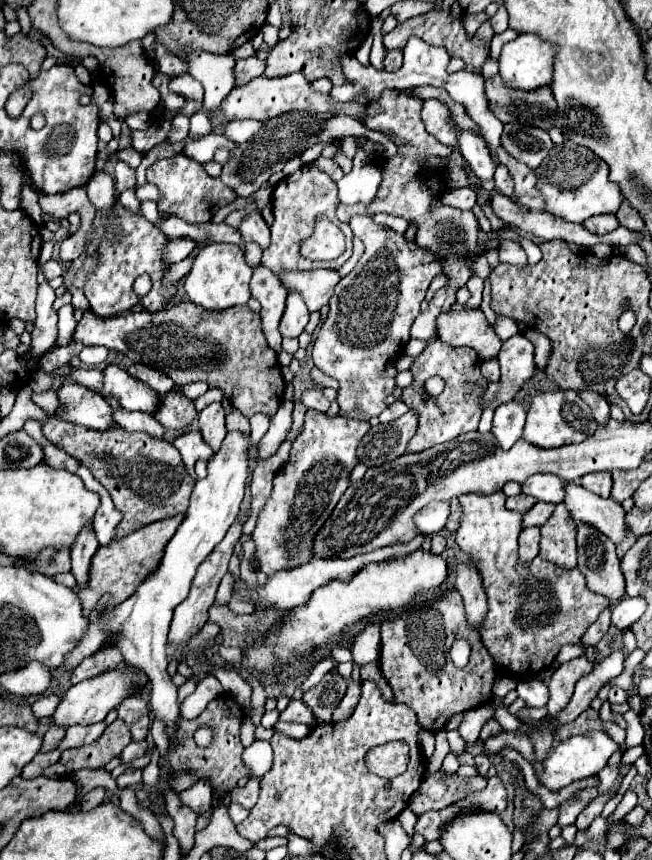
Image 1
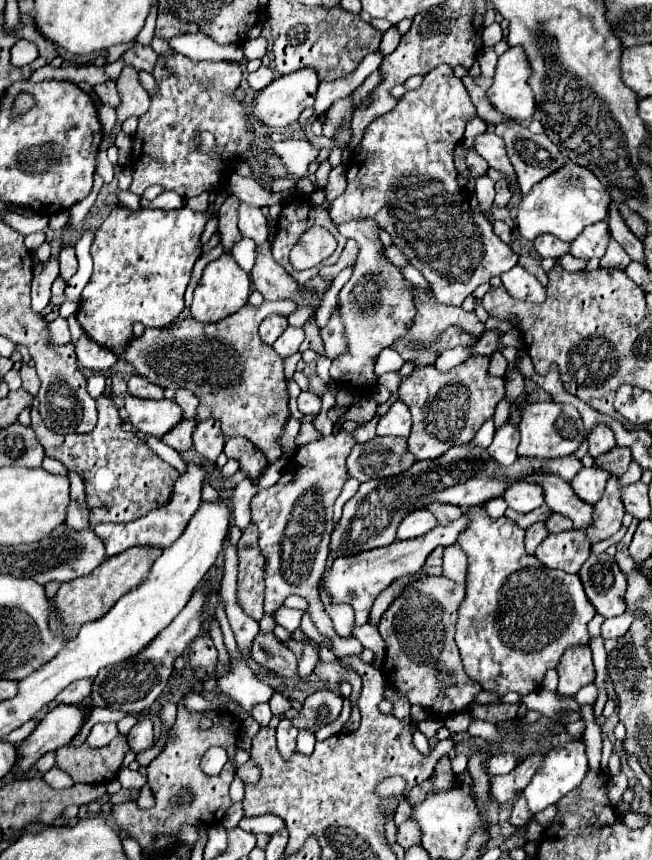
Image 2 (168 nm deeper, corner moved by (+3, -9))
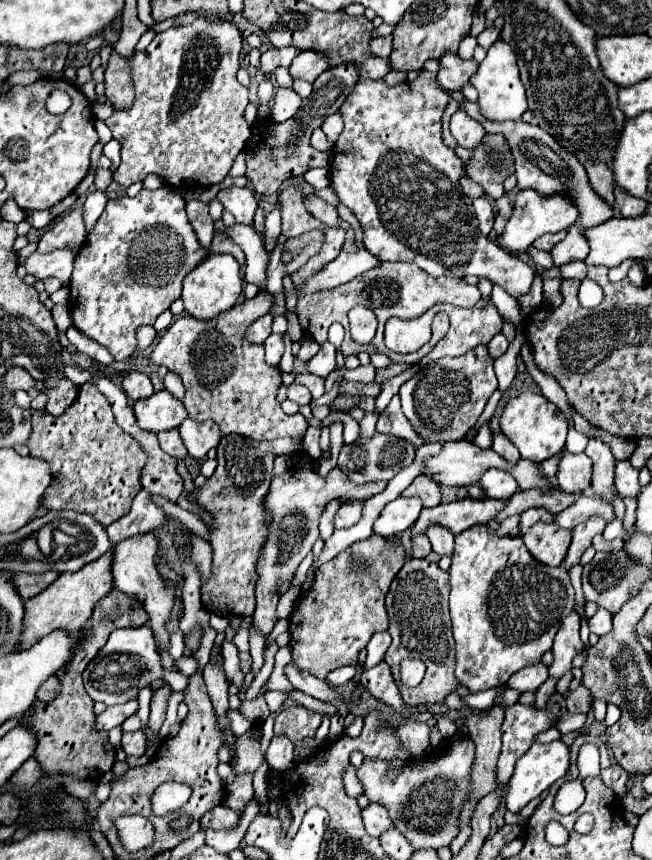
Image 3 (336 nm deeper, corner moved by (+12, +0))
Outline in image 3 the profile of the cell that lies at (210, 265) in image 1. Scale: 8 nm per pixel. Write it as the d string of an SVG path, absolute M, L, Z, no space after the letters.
M209 254L197 268L193 268L185 280L183 280L183 304L185 304L185 312L199 318L199 320L207 320L207 318L215 318L217 314L229 310L239 294L243 292L243 280L241 280L241 270L239 270L239 262L231 256L231 254Z

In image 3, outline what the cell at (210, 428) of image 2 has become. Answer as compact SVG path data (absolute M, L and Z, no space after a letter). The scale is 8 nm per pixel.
M185 418L183 424L179 426L179 432L181 432L181 438L185 442L187 452L197 460L205 458L207 452L211 448L217 448L217 444L221 440L221 430L211 420L197 422L197 420Z

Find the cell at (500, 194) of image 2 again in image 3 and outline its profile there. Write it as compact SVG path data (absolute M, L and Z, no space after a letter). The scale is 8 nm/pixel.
M489 134L479 150L473 150L471 160L465 164L467 174L481 184L485 194L493 200L503 196L503 180L515 172L513 156L503 136Z

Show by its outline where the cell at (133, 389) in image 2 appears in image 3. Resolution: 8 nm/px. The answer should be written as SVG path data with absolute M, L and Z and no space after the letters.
M137 370L127 372L127 374L123 376L121 386L123 386L123 390L125 390L125 394L127 394L127 398L129 398L131 402L135 402L135 400L139 400L139 398L149 398L149 396L155 392L149 376L143 374L143 372L137 372Z

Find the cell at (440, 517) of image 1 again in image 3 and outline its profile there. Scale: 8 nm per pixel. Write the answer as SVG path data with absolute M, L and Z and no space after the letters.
M399 496L381 510L379 518L373 524L373 532L381 534L385 538L399 536L401 532L405 532L407 528L411 528L415 524L415 520L419 518L421 508L423 506L421 506L419 498Z

